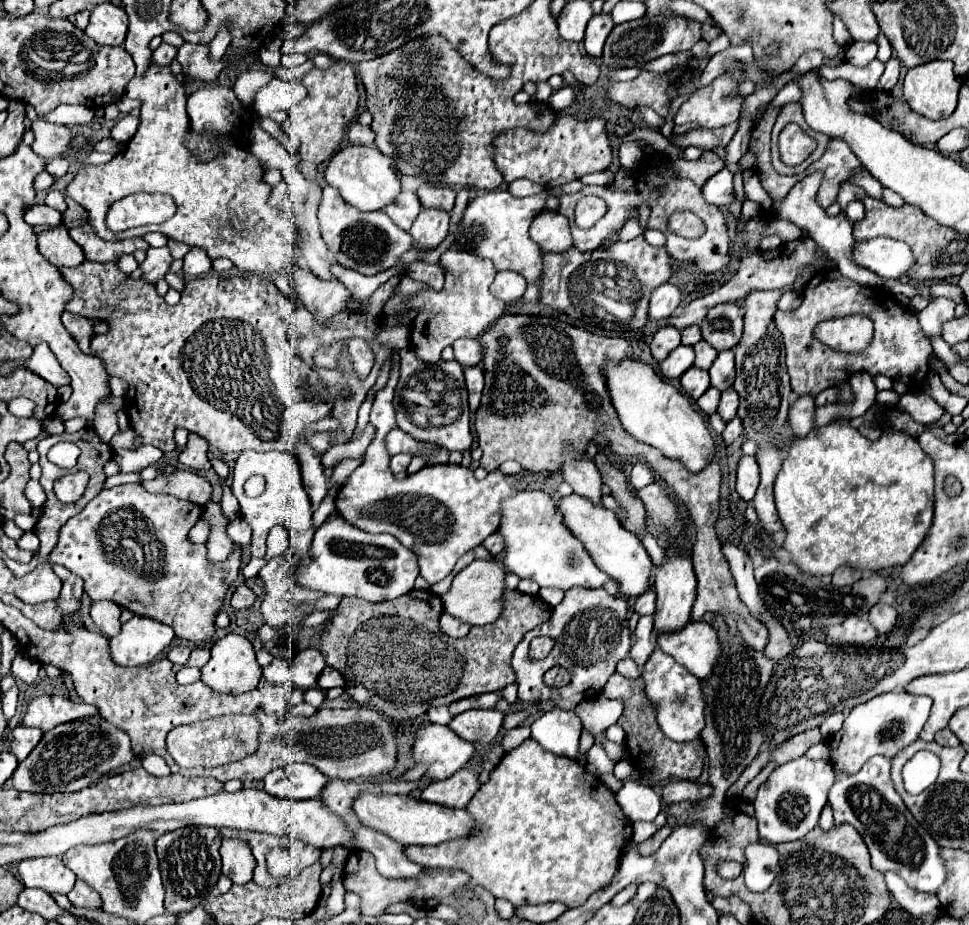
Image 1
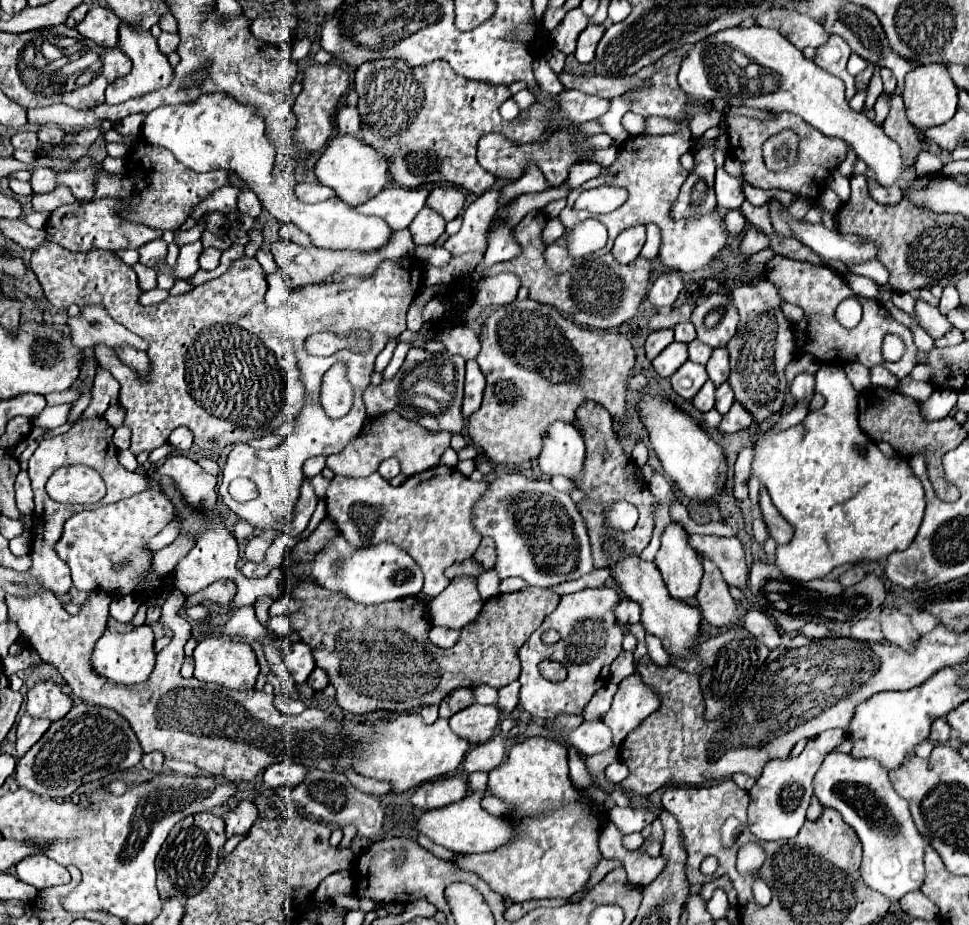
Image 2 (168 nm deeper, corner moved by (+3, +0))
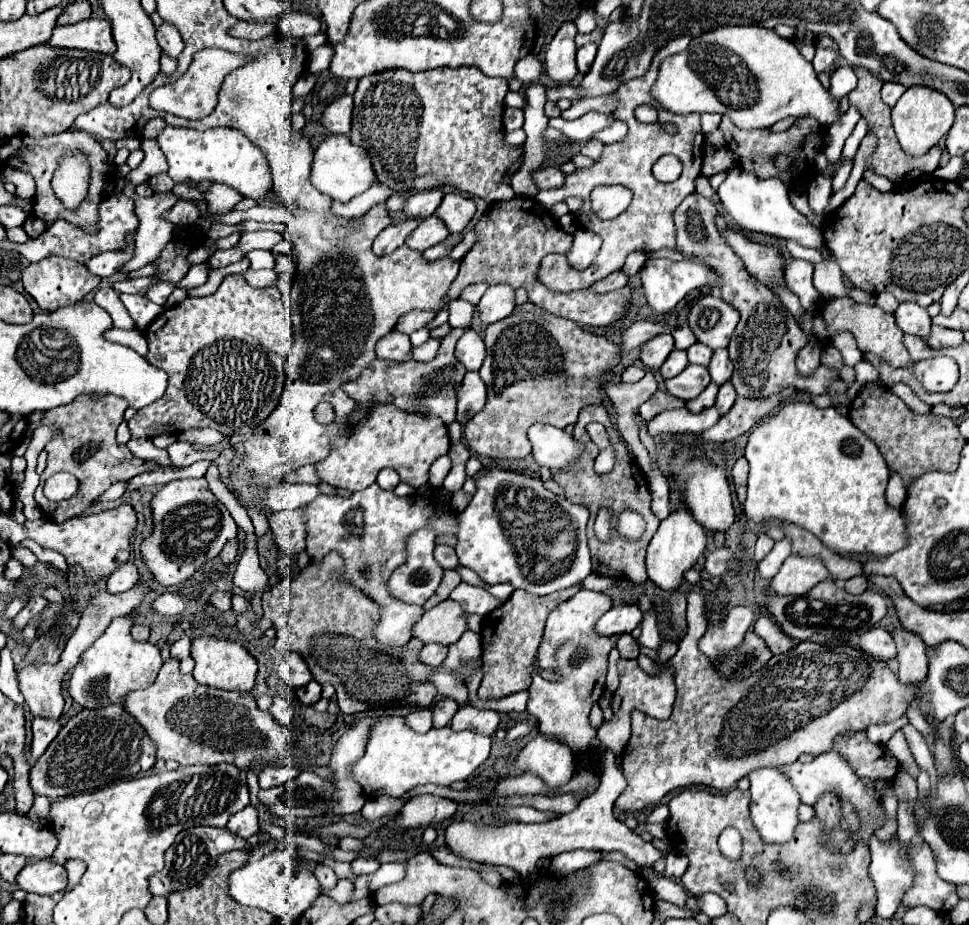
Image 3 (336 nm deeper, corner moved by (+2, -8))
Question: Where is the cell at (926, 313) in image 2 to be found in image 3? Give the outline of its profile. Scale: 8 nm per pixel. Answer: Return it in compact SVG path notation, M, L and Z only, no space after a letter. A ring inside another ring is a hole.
M903 302L899 304L899 308L895 310L895 322L897 326L905 332L905 334L913 334L919 338L927 338L929 336L929 328L931 328L931 318L927 314L927 310L915 302Z

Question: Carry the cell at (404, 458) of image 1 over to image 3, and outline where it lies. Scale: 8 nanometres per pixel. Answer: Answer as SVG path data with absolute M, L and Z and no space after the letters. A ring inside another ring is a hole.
M381 470L377 476L377 484L383 490L395 490L395 486L399 484L399 476L395 474L395 470Z

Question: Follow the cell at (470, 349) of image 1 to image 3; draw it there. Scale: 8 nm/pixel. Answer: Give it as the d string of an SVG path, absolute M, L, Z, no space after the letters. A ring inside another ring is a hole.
M469 328L457 342L455 356L461 360L461 364L467 370L479 370L483 364L483 358L485 358L485 344L483 344L481 336Z

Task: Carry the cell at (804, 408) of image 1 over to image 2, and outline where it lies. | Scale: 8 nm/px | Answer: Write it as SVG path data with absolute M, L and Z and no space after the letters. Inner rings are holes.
M798 374L790 386L792 398L798 402L810 400L814 396L814 374Z

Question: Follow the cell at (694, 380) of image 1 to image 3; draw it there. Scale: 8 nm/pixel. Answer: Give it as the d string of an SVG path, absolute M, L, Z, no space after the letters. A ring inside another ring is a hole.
M689 364L681 374L665 380L665 388L669 394L687 402L687 400L699 396L707 388L709 382L711 382L711 378L709 378L709 372L705 366Z

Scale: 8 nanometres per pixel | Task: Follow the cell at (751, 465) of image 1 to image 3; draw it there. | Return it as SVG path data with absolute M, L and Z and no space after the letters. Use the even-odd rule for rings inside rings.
M739 458L733 466L733 486L735 486L735 492L737 492L737 498L739 502L743 504L745 500L745 490L747 490L747 474L749 474L749 464L745 458Z

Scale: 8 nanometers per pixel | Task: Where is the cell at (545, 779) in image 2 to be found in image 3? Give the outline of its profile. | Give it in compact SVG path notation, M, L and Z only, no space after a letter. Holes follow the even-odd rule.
M537 734L519 752L517 768L541 776L551 788L559 788L573 776L573 752L567 744Z

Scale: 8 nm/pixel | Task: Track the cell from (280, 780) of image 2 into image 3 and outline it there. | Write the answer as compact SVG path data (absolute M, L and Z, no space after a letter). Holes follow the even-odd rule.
M269 764L269 766L263 766L259 772L259 786L273 788L273 786L285 784L295 774L297 774L297 768L291 764Z

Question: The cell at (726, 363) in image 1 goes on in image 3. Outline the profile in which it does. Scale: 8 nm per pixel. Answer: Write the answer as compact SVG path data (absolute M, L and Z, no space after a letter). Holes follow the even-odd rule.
M715 350L713 358L711 358L711 364L709 364L709 372L711 372L711 380L719 386L731 378L733 364L727 356L727 350Z

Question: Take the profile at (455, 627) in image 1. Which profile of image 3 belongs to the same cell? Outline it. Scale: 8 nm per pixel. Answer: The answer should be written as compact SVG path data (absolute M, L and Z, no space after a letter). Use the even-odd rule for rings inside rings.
M425 644L419 652L419 660L431 668L441 666L445 656L447 656L447 646L441 646L441 644Z

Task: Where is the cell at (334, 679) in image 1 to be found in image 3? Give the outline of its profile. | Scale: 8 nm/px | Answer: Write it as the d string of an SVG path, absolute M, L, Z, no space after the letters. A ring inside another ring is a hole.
M311 680L309 684L305 684L305 686L301 686L301 688L297 690L297 698L299 698L303 704L307 704L307 706L319 702L319 698L321 698L321 684L315 682L315 680Z

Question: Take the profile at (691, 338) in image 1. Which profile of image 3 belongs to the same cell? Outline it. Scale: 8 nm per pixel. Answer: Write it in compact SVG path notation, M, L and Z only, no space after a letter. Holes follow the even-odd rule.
M687 324L673 328L673 330L671 330L671 336L675 338L675 348L677 348L677 350L687 350L689 346L693 346L693 344L697 342L693 330L691 330Z

